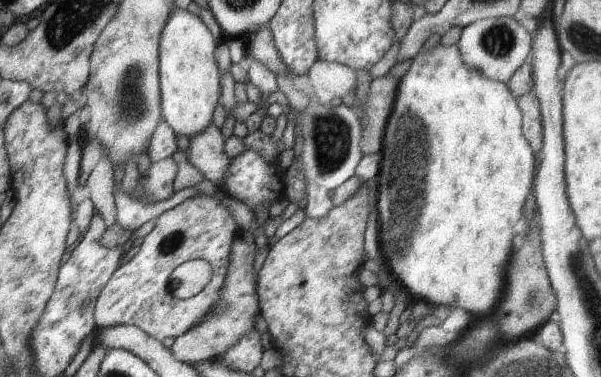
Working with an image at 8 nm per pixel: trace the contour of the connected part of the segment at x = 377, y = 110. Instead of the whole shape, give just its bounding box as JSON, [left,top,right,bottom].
[357,74,399,156]

